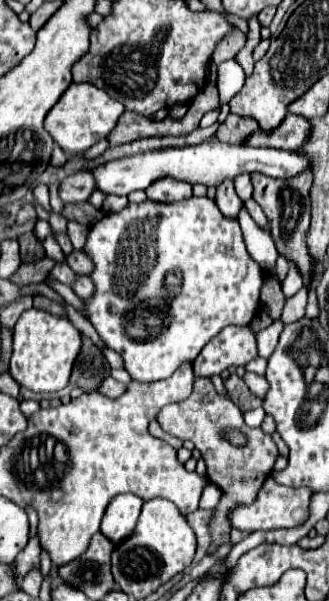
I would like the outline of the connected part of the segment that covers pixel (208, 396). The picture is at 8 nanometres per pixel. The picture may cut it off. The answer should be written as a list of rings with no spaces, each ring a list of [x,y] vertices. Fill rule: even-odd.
[[[196,378],[196,388],[186,400],[164,406],[160,410],[158,422],[168,434],[180,440],[192,440],[196,444],[196,450],[202,454],[206,462],[208,480],[224,492],[210,518],[212,544],[208,548],[208,554],[214,554],[222,544],[230,540],[230,512],[236,506],[248,506],[250,502],[256,500],[258,490],[262,488],[264,480],[274,468],[274,462],[278,458],[278,448],[272,442],[272,438],[264,434],[260,428],[248,428],[244,424],[244,412],[226,394],[218,394],[208,378]],[[230,426],[238,430],[246,430],[246,436],[250,438],[248,446],[234,448],[226,440],[222,440],[222,430]]]

